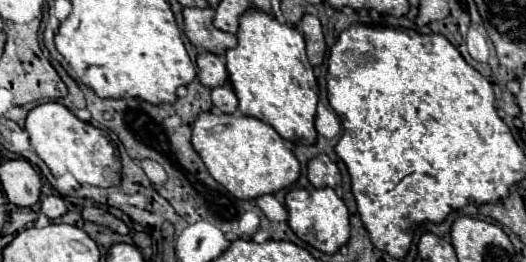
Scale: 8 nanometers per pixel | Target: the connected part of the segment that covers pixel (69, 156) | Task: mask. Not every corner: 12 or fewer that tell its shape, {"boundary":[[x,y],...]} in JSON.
{"boundary":[[58,101],[34,107],[26,131],[54,177],[120,183],[104,129]]}

